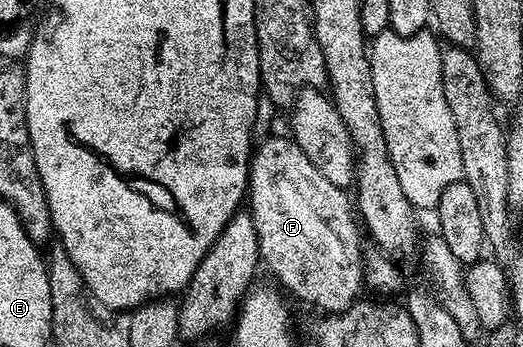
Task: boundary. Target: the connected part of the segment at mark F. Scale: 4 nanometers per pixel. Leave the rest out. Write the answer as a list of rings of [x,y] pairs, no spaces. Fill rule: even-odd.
[[[283,135],[265,140],[260,147],[258,144],[249,164],[249,210],[259,238],[259,258],[262,266],[275,274],[274,282],[280,288],[291,290],[297,298],[320,307],[320,312],[344,311],[360,298],[359,290],[365,287],[365,250],[352,196],[350,199],[344,188],[333,185],[333,181],[329,181],[329,177],[305,157],[295,140]]]

